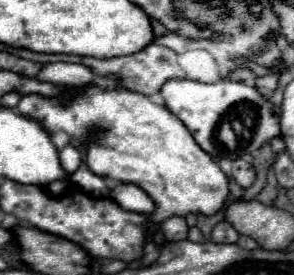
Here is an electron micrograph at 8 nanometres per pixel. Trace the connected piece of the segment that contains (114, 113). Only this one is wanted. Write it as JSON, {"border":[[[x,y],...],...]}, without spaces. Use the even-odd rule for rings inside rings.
{"border":[[[93,86],[93,88],[87,88],[81,94],[77,94],[69,106],[63,106],[63,100],[59,100],[59,98],[43,98],[39,94],[29,94],[29,96],[21,98],[21,102],[17,104],[17,110],[23,116],[39,120],[47,132],[53,134],[57,130],[65,130],[67,134],[75,136],[81,144],[85,144],[87,166],[91,168],[91,172],[141,186],[157,204],[157,210],[151,214],[153,222],[157,222],[157,224],[165,218],[171,218],[171,216],[187,216],[187,214],[213,216],[227,202],[229,178],[219,168],[217,160],[211,154],[207,154],[193,140],[189,130],[183,126],[183,122],[175,114],[171,114],[163,106],[153,104],[143,94],[123,90],[123,88],[103,90],[99,86]],[[93,128],[97,128],[99,132],[95,134]]]}

